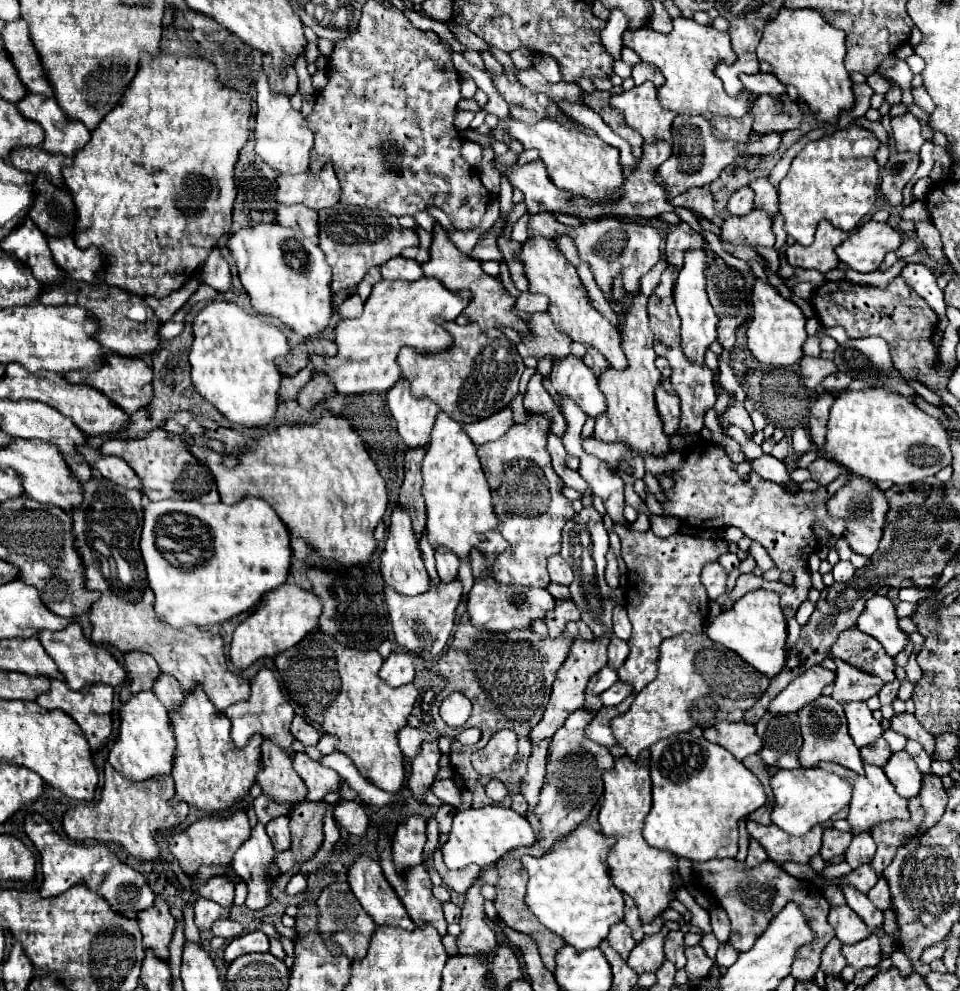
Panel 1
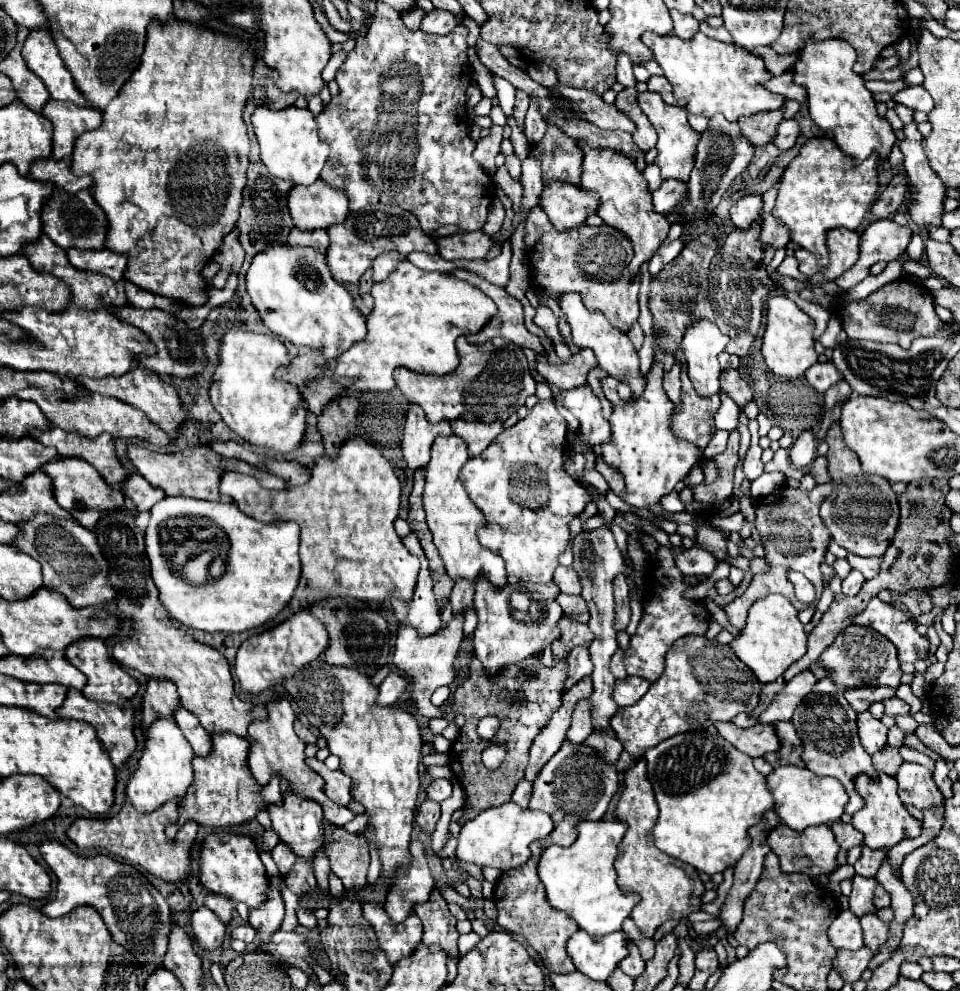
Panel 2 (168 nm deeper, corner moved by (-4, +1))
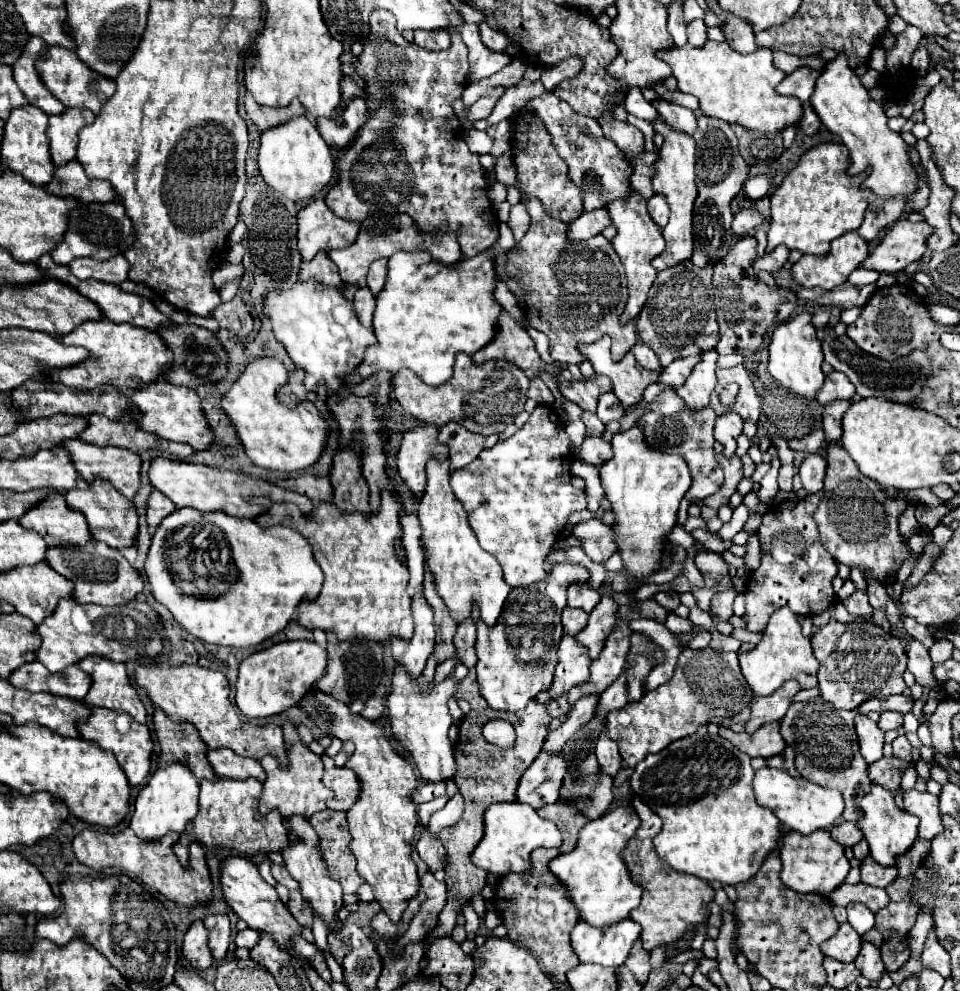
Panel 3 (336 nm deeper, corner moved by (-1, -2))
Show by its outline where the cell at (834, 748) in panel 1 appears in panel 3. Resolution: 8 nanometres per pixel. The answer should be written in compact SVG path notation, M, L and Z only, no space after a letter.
M817 698L813 702L797 702L791 704L785 718L781 720L781 736L787 746L791 746L797 754L795 766L799 774L815 782L823 788L835 788L845 798L845 820L861 820L861 810L853 802L853 790L857 786L869 788L871 782L867 778L867 762L859 754L859 742L853 726L855 712L849 710L837 710L835 706L829 706L829 702Z

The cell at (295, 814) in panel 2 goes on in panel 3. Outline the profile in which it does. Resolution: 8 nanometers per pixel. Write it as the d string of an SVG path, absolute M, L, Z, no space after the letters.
M293 816L289 818L289 824L291 824L291 832L299 834L301 836L301 842L289 846L287 850L283 850L283 858L285 858L285 868L289 870L289 874L299 882L301 886L301 894L303 898L309 902L311 910L315 916L319 916L325 926L329 928L329 932L337 932L339 926L337 926L337 912L339 908L343 906L343 890L341 886L329 876L327 868L325 868L325 862L321 858L321 850L319 850L319 844L317 844L317 834L313 830L313 826L309 824L307 818L301 818L301 816Z

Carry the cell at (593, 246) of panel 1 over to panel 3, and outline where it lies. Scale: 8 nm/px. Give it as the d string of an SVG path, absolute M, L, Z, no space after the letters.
M525 196L525 208L531 216L531 226L529 226L527 234L523 236L523 240L519 240L519 244L507 254L505 272L499 274L501 282L507 284L507 288L515 294L519 306L525 308L529 326L543 332L549 338L549 354L555 362L579 366L581 362L585 362L585 356L577 350L577 346L581 342L585 342L585 344L595 342L603 334L607 334L613 340L611 356L615 362L619 362L637 342L637 330L635 330L633 322L629 322L627 326L621 326L621 322L619 322L619 316L623 314L625 302L627 302L627 280L625 280L623 264L621 264L617 252L613 250L611 242L603 236L595 236L585 242L569 242L565 238L567 224L561 224L559 220L547 216L541 202L537 202L537 198Z

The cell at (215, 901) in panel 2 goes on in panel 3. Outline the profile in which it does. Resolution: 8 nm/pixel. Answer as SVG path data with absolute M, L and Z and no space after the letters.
M211 914L203 918L203 924L209 930L209 948L213 962L219 962L225 958L229 948L229 936L231 936L229 918L225 914Z

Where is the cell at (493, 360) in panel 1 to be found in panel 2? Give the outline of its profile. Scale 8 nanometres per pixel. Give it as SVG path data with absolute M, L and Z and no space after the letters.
M460 337L458 339L458 355L460 355L460 365L456 367L454 373L448 373L448 375L416 373L416 371L406 369L406 367L398 367L394 371L394 379L396 379L398 389L412 403L418 403L426 411L426 419L430 423L438 423L442 419L448 419L448 421L454 421L454 419L496 421L496 419L502 419L502 421L506 421L536 391L536 381L532 379L532 375L528 371L526 355L522 353L520 347L516 347L514 343L508 343L506 339L502 339L502 345L498 345L494 341L492 343L482 343L482 345L472 345L464 337Z

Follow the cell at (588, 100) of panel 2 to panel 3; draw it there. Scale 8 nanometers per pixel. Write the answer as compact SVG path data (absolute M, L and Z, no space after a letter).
M615 120L615 122L603 122L603 132L605 138L613 140L627 156L637 156L645 152L645 138L643 132L627 122Z

